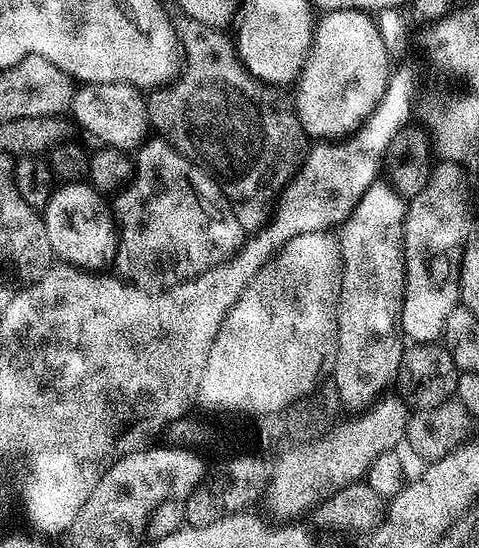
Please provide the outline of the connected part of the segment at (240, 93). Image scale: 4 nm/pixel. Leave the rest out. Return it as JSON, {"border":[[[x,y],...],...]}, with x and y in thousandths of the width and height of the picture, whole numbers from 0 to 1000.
{"border":[[[388,31],[376,33],[376,36],[365,42],[365,57],[374,64],[374,82],[384,111],[378,124],[378,135],[359,155],[351,155],[338,162],[317,164],[313,172],[305,175],[307,223],[322,234],[322,237],[326,232],[326,235],[332,237],[326,241],[330,241],[334,248],[349,252],[353,259],[359,261],[359,265],[363,265],[390,292],[395,292],[395,296],[413,297],[418,305],[436,314],[443,327],[455,332],[459,345],[466,349],[466,358],[474,363],[474,369],[482,372],[482,380],[495,396],[495,403],[503,403],[503,418],[509,425],[541,423],[557,412],[570,392],[570,363],[566,370],[566,363],[557,356],[576,354],[574,358],[580,358],[585,352],[597,349],[601,336],[610,332],[612,321],[628,297],[628,276],[624,283],[624,268],[616,263],[618,234],[612,230],[610,212],[605,217],[605,214],[574,190],[572,177],[557,168],[564,164],[516,131],[516,124],[509,122],[507,113],[499,108],[499,95],[486,80],[486,71],[480,62],[476,66],[466,64],[474,60],[447,49],[438,49],[436,46],[415,44]]]}

